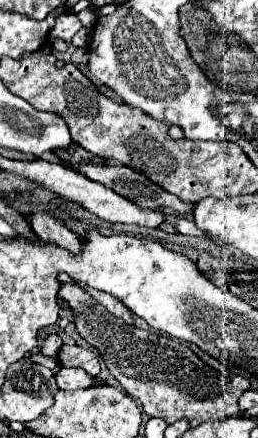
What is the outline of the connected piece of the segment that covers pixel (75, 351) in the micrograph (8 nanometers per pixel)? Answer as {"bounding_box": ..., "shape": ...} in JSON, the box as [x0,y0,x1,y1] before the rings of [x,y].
{"bounding_box":[59,346,99,376],"shape":[[[63,346],[59,350],[59,364],[61,366],[69,366],[69,368],[83,368],[89,376],[97,376],[99,374],[99,362],[95,358],[95,354],[83,346]]]}

